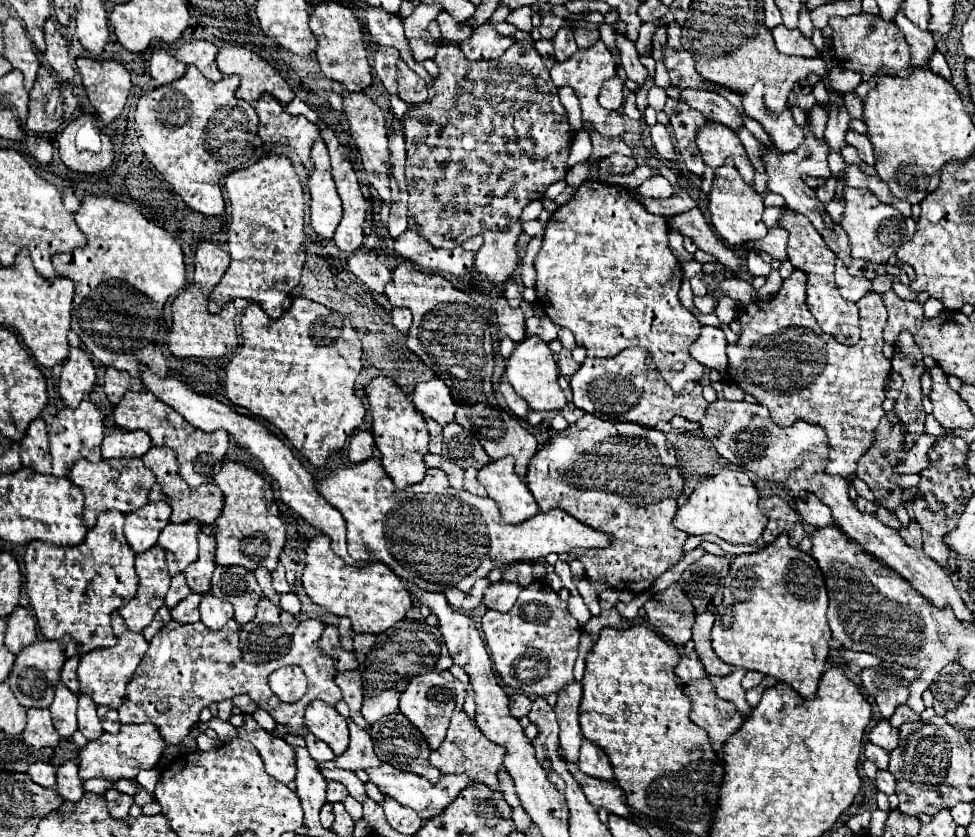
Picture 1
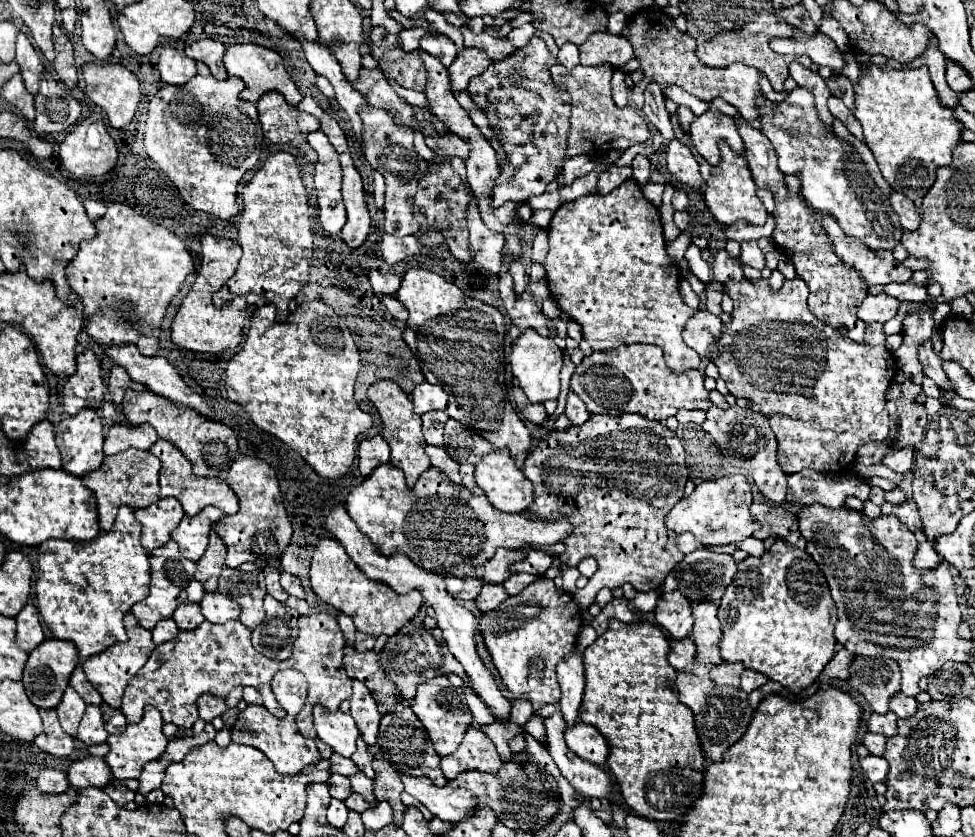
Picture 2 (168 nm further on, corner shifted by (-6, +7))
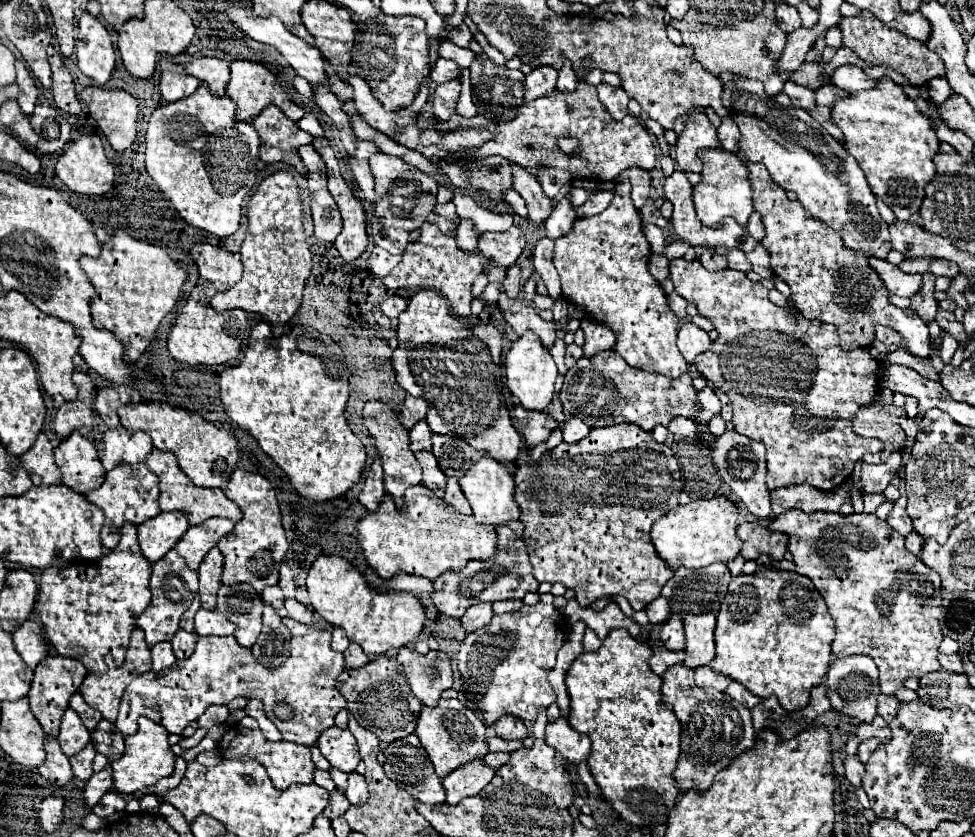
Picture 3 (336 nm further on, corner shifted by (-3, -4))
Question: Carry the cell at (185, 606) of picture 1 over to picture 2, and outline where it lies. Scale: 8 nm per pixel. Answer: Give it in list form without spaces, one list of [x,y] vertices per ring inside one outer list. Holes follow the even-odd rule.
[[[181,604],[177,608],[177,612],[173,614],[175,624],[179,626],[179,630],[193,630],[197,628],[205,618],[201,614],[199,604]]]

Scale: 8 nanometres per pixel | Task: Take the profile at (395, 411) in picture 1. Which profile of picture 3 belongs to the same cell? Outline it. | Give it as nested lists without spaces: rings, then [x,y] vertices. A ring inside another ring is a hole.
[[[368,401],[364,405],[364,425],[368,429],[368,433],[376,439],[376,449],[380,453],[382,459],[382,467],[384,467],[384,489],[388,495],[392,495],[394,503],[398,505],[398,509],[404,505],[404,491],[410,485],[418,485],[422,483],[422,469],[418,467],[418,461],[414,457],[414,453],[410,451],[410,437],[408,437],[408,429],[400,423],[398,413],[394,409],[390,409],[386,403],[382,401]]]

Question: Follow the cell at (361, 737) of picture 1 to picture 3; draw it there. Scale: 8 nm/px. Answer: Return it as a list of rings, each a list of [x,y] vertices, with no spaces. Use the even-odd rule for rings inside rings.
[[[356,771],[350,773],[350,775],[348,775],[348,787],[346,787],[344,795],[348,797],[348,801],[350,801],[352,805],[362,805],[362,803],[366,803],[366,799],[368,799],[368,785],[366,785],[364,775],[360,775],[360,773],[356,773]]]

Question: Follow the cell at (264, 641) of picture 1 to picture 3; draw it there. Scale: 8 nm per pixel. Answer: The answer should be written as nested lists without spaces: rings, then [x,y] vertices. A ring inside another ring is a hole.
[[[262,631],[250,651],[264,667],[276,669],[290,655],[290,639],[280,631]]]

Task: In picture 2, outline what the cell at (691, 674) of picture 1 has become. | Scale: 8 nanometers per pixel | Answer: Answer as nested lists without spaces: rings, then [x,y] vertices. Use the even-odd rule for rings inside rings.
[[[691,638],[671,640],[671,650],[669,650],[667,662],[669,662],[675,670],[685,668],[687,664],[695,662],[695,644],[693,644],[693,640],[691,640]]]

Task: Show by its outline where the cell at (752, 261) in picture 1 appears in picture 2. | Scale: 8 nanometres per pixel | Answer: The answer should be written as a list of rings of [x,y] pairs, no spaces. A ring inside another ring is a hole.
[[[753,240],[741,242],[741,256],[739,256],[739,260],[741,260],[741,264],[747,264],[747,266],[757,268],[757,270],[763,270],[765,268],[763,252],[757,246],[757,242],[753,242]]]

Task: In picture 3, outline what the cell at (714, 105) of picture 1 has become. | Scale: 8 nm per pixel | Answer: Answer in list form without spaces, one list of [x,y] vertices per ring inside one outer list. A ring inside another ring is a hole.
[[[748,161],[746,165],[754,191],[754,209],[762,215],[766,227],[762,245],[770,253],[772,271],[790,285],[790,299],[796,309],[806,319],[832,323],[840,335],[840,347],[844,351],[870,345],[874,339],[874,325],[880,323],[890,325],[902,335],[908,353],[928,359],[930,337],[926,323],[912,311],[898,309],[888,301],[888,291],[882,287],[874,269],[866,263],[866,255],[844,247],[838,233],[830,231],[830,227],[822,227],[816,219],[810,219],[800,201],[790,201],[786,191],[770,179],[770,173],[762,163]]]

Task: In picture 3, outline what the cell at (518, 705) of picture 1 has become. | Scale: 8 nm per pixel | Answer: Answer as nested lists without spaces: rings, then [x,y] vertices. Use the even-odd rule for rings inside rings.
[[[504,715],[502,719],[498,719],[494,723],[494,731],[498,737],[502,739],[526,739],[528,737],[528,729],[522,723],[522,719],[514,717],[514,715]]]

